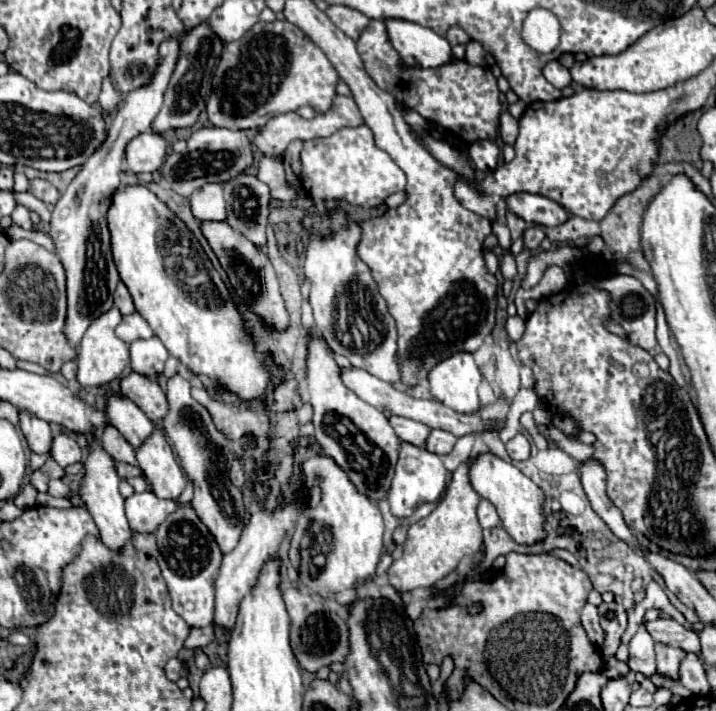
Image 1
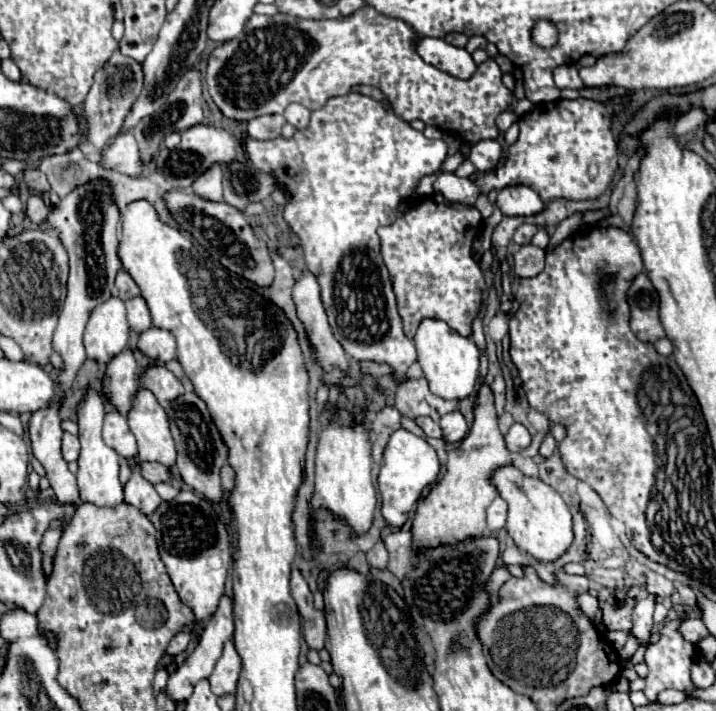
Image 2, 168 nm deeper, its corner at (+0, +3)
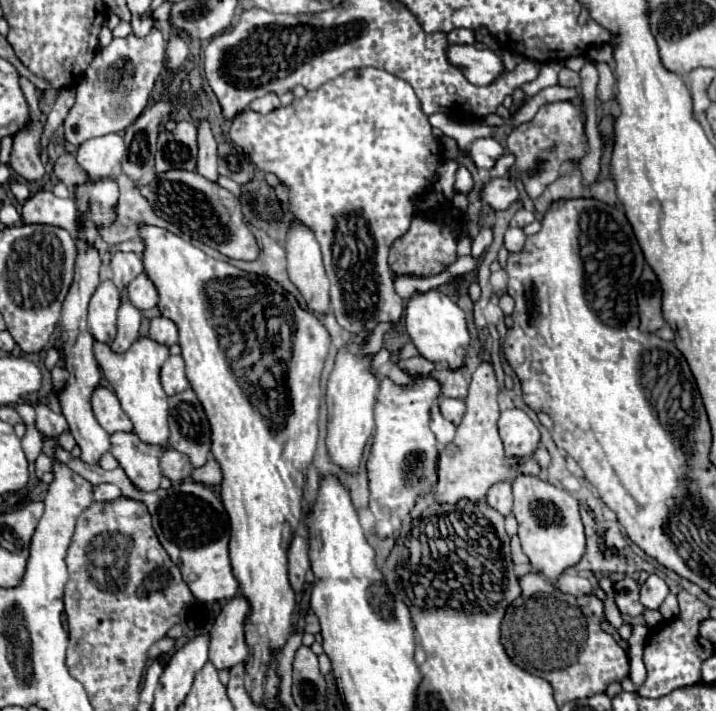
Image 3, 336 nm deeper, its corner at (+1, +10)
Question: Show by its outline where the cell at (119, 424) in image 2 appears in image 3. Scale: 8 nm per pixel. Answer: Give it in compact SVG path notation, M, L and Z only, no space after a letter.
M101 386L99 392L95 392L95 396L91 396L91 404L93 404L97 422L109 436L115 432L133 432L131 420L121 410L121 404L111 390Z

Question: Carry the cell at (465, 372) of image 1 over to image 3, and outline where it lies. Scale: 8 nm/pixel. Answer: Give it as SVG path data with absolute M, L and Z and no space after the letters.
M429 290L425 294L415 294L409 300L405 308L405 328L415 348L419 350L419 354L427 358L429 362L433 364L443 362L451 370L459 370L465 364L469 356L469 348L471 348L471 334L467 330L463 310L441 290Z

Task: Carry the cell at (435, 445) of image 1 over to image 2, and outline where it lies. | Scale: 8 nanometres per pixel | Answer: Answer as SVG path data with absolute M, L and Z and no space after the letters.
M460 411L442 415L442 417L440 417L440 427L442 427L442 431L444 431L444 441L448 441L448 443L460 441L460 439L466 435L466 431L468 431L466 419L462 417Z

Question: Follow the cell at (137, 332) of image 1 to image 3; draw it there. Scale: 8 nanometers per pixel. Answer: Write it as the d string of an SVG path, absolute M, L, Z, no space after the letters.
M145 274L137 276L137 278L127 286L127 298L129 298L129 302L131 302L137 310L141 310L141 312L145 312L145 310L157 306L157 290L155 290L153 282L151 282Z

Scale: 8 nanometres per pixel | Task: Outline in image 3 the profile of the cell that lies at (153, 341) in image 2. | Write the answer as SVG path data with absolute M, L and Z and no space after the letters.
M163 316L153 318L149 326L149 338L163 346L173 346L177 342L177 326Z

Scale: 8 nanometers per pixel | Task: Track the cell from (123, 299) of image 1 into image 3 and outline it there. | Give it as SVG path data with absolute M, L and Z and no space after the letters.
M117 252L111 258L111 270L113 270L113 282L119 290L125 290L127 284L131 280L135 280L135 276L139 276L143 272L143 262L137 254L129 252Z

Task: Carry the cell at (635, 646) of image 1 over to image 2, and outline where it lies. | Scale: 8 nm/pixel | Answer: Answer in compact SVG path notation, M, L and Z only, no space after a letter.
M648 593L644 599L636 601L632 633L638 637L640 643L648 643L648 639L650 639L650 631L654 625L654 621L652 621L654 607L656 607L656 595L652 595L652 593Z

